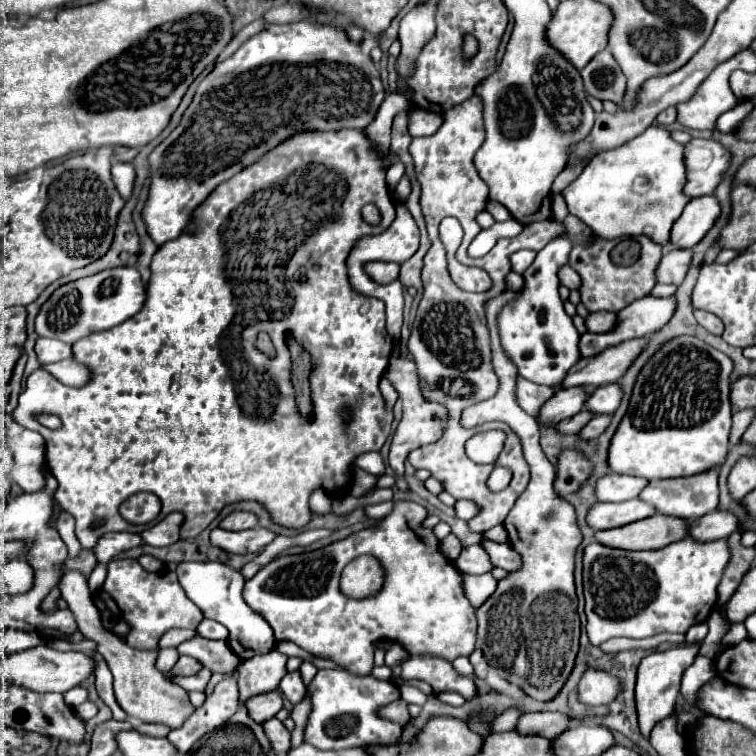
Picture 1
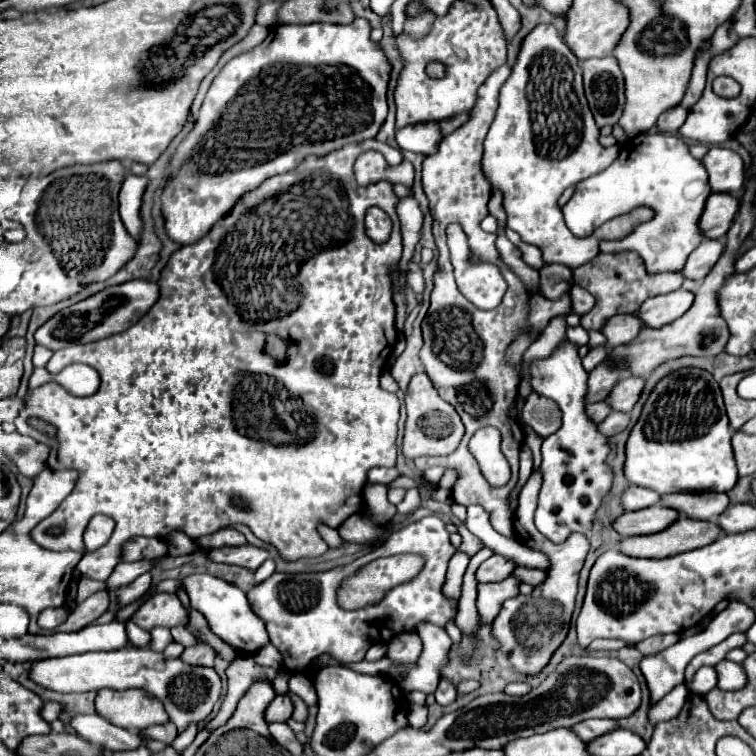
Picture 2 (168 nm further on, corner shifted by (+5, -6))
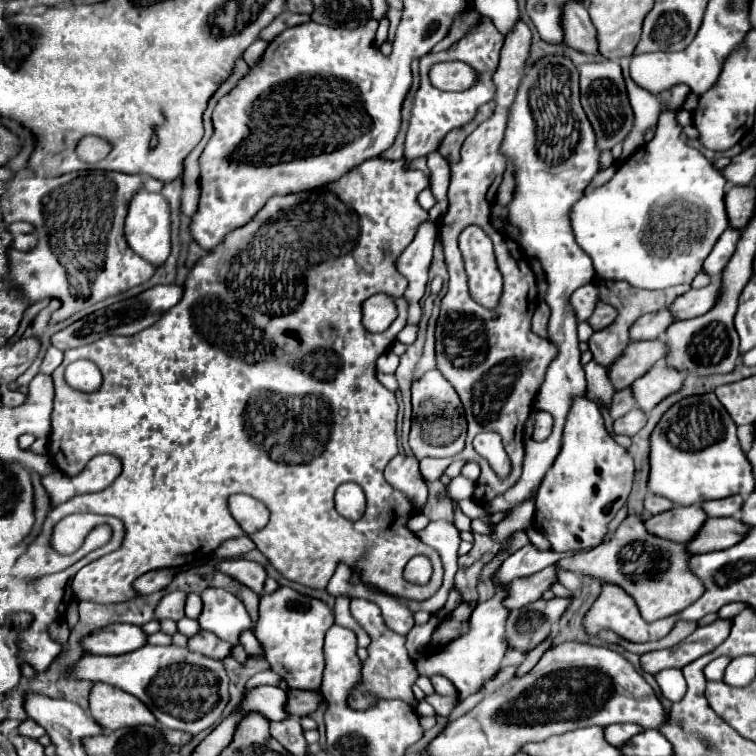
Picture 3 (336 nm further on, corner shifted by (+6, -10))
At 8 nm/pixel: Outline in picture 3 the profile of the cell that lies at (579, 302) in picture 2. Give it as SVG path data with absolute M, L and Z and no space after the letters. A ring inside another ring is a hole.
M598 303L596 309L594 309L594 313L592 313L592 317L588 319L588 323L592 325L594 331L602 331L602 329L606 329L606 327L612 325L612 321L616 319L616 315L618 313L616 313L616 309L612 305Z

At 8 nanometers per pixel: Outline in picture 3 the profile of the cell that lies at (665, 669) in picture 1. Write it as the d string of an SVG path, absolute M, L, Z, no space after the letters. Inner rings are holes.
M716 619L710 625L698 627L692 635L688 635L676 647L644 653L640 657L642 669L652 673L652 675L660 673L662 669L670 669L670 667L680 669L680 667L688 665L690 661L706 655L708 651L714 651L714 647L718 647L726 639L728 633L730 633L730 621L728 619Z

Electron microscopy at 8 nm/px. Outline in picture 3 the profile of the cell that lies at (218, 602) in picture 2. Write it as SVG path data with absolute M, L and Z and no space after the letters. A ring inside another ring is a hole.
M210 587L202 591L204 609L198 617L198 623L202 629L212 631L220 639L226 639L230 643L238 643L238 635L244 629L250 629L250 615L240 599L230 595L228 591Z

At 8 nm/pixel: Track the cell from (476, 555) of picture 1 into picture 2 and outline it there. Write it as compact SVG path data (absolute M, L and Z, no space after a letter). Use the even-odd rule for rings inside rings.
M491 555L487 561L483 561L479 565L479 569L475 571L475 577L479 583L489 583L489 581L503 581L511 575L511 571L515 569L515 563L501 557L501 555Z

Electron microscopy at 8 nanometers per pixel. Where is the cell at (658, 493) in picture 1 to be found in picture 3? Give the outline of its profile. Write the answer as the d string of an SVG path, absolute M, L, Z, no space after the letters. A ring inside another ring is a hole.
M732 495L726 499L716 499L716 501L704 503L702 507L710 517L736 517L742 511L742 503L744 503L742 495Z

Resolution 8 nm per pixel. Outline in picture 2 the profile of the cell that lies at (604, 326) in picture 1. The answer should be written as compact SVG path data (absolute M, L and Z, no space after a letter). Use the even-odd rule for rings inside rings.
M615 315L603 323L601 333L607 339L607 347L617 347L633 341L641 327L643 323L637 319L637 315Z

